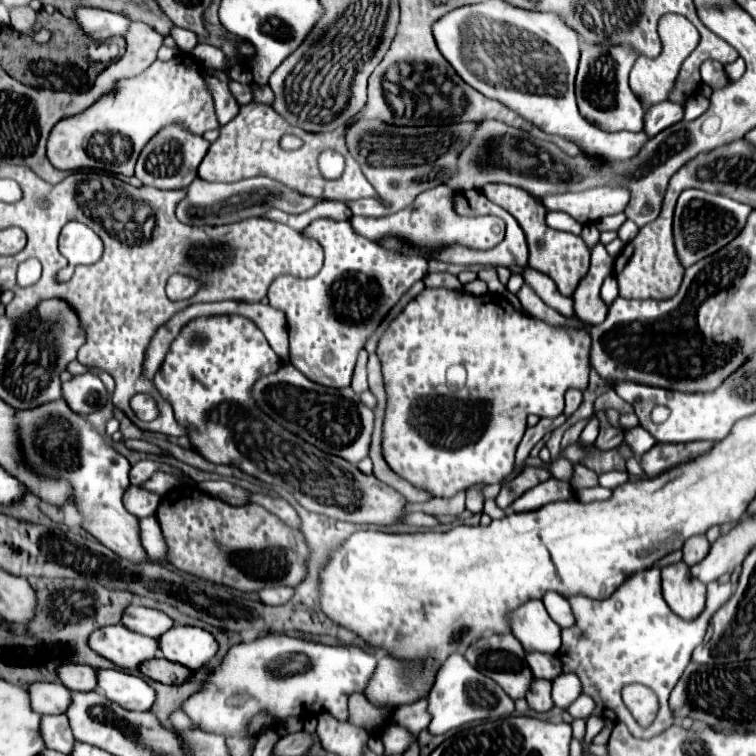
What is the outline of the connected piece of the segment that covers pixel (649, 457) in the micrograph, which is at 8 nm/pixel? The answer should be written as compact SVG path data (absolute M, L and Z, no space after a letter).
M686 442L686 444L654 444L646 454L642 454L640 464L646 476L658 476L678 464L694 460L698 454L706 452L714 442Z

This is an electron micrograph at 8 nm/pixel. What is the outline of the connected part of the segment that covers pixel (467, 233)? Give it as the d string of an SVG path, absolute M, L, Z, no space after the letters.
M442 184L442 186L436 186L432 190L422 192L414 200L414 204L408 206L406 210L400 210L400 212L396 212L392 216L384 216L384 218L352 216L350 224L360 236L364 236L368 240L380 240L386 234L402 236L406 242L420 248L420 252L424 252L424 254L428 254L440 246L456 244L456 242L466 244L470 248L488 250L488 248L494 248L496 244L500 244L504 240L506 224L502 218L498 218L498 216L478 216L478 218L458 216L452 208L452 196L454 196L454 192Z

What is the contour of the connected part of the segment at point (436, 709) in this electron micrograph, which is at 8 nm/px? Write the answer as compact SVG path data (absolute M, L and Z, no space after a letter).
M458 652L448 656L448 660L442 664L442 668L436 674L432 690L428 692L428 714L432 716L428 730L434 736L446 734L448 730L458 728L472 720L498 720L510 716L512 712L514 712L514 700L504 690L500 690L500 686L492 678L472 668Z

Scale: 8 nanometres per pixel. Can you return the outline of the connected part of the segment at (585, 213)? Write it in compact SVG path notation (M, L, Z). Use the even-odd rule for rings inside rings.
M594 188L580 194L548 196L546 206L576 216L580 224L587 225L607 215L623 212L629 199L630 194L626 188Z

